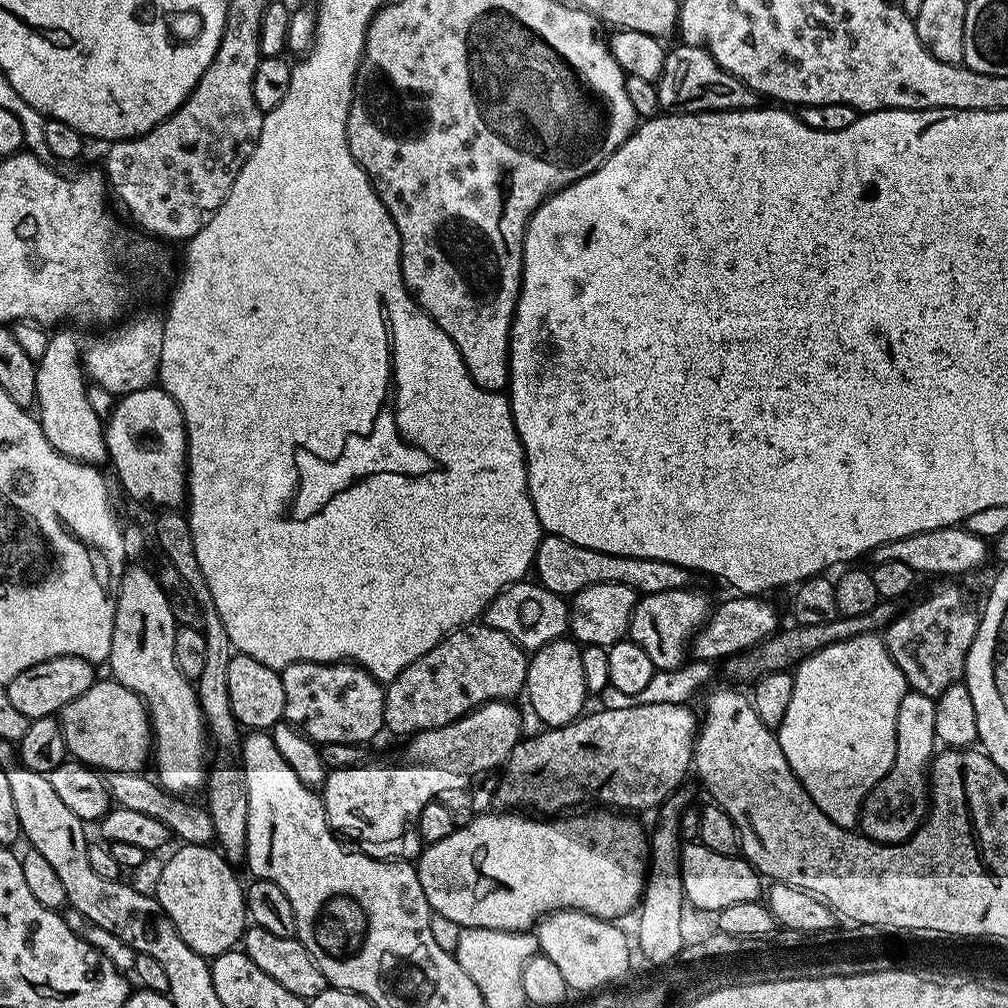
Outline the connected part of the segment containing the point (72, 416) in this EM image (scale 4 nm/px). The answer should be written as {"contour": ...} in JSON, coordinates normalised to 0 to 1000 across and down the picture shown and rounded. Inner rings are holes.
{"contour":[[[65,326],[53,328],[49,332],[46,351],[42,351],[36,363],[35,404],[40,405],[40,425],[48,438],[63,452],[80,456],[82,460],[99,462],[107,456],[107,440],[103,437],[105,425],[101,414],[93,411],[93,406],[89,404],[87,381],[81,364],[80,334],[75,334]]]}

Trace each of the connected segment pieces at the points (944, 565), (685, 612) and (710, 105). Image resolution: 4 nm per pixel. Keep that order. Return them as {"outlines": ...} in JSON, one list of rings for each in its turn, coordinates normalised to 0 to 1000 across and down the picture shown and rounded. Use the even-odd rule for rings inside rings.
{"outlines":[[[[959,522],[943,524],[928,524],[911,530],[903,530],[899,534],[891,534],[887,538],[879,538],[871,542],[867,549],[868,558],[896,558],[910,569],[917,567],[929,573],[952,573],[955,567],[964,567],[982,556],[982,540],[977,533],[966,530]]],[[[687,582],[636,590],[629,601],[629,609],[625,609],[622,634],[637,641],[637,646],[654,666],[679,662],[685,651],[687,632],[698,622],[702,608],[708,602],[707,596],[702,596],[700,588]]],[[[678,42],[672,45],[672,48],[664,47],[660,51],[657,73],[650,80],[653,101],[660,112],[734,111],[737,107],[751,106],[752,92],[728,73],[716,69],[699,48]]]]}

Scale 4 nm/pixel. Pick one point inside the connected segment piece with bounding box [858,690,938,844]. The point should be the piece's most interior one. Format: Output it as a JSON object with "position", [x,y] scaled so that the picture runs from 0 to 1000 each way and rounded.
{"position":[888,802]}

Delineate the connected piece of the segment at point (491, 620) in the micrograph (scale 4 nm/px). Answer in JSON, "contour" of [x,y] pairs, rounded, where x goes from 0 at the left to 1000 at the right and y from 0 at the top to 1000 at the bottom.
{"contour":[[[521,573],[499,583],[480,606],[478,615],[490,625],[498,625],[498,629],[505,631],[517,643],[531,645],[557,634],[563,627],[563,600],[561,592]]]}

